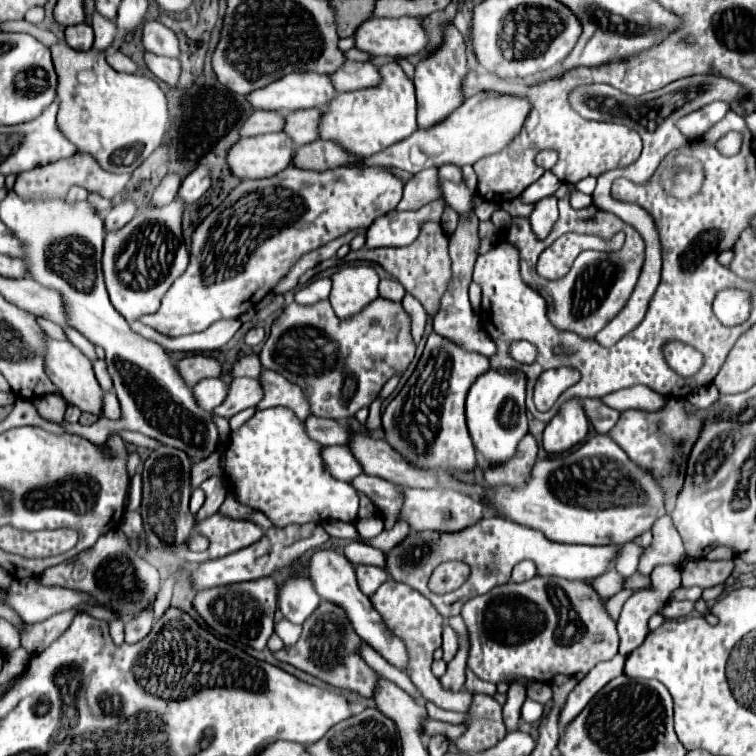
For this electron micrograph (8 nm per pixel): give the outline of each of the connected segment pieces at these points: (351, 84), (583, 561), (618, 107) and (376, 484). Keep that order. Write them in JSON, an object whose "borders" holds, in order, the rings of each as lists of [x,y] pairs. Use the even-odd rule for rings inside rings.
{"borders":[[[[346,60],[342,68],[338,68],[338,72],[330,74],[330,80],[334,80],[334,88],[338,88],[338,92],[350,92],[376,86],[380,82],[380,74],[378,68],[370,62]]],[[[488,516],[476,522],[474,526],[456,532],[456,534],[442,534],[442,532],[420,532],[408,534],[408,538],[398,544],[390,554],[386,554],[386,570],[396,582],[404,582],[418,592],[422,592],[436,610],[450,618],[460,614],[462,604],[474,596],[486,594],[496,586],[502,586],[510,580],[510,572],[514,564],[522,560],[532,560],[540,576],[560,576],[566,580],[590,580],[604,574],[616,560],[616,546],[578,546],[578,544],[558,544],[548,540],[542,532],[516,524],[504,516]],[[448,560],[458,560],[470,566],[468,580],[446,594],[434,594],[428,588],[430,574],[436,566]]],[[[706,74],[706,76],[690,76],[690,78],[682,78],[676,82],[670,82],[668,86],[644,94],[644,96],[626,96],[624,92],[618,92],[614,86],[610,84],[584,84],[574,88],[574,92],[570,92],[570,106],[586,120],[594,120],[594,118],[602,118],[602,112],[616,112],[618,122],[624,126],[632,126],[642,142],[644,142],[644,150],[640,154],[640,158],[630,164],[628,168],[620,168],[620,170],[612,170],[610,172],[610,186],[616,178],[626,176],[628,180],[634,180],[634,184],[644,184],[660,166],[660,162],[666,158],[666,154],[670,154],[672,150],[678,150],[686,144],[686,138],[678,132],[678,128],[674,128],[674,122],[680,116],[686,116],[688,112],[694,112],[714,100],[724,100],[724,102],[734,102],[734,100],[744,100],[746,94],[742,94],[740,86],[728,78],[722,76],[714,76],[714,74]]],[[[362,474],[358,480],[350,482],[358,492],[364,492],[374,506],[384,514],[384,530],[390,530],[396,522],[396,514],[402,506],[402,496],[398,494],[398,486],[386,480],[380,480],[376,476]]]]}

